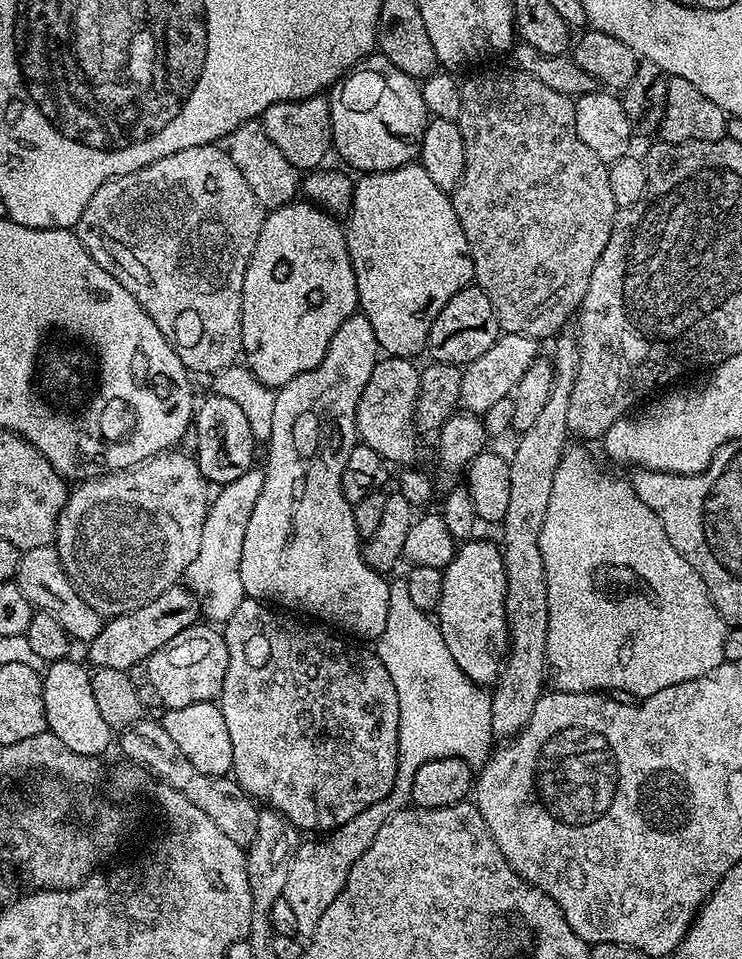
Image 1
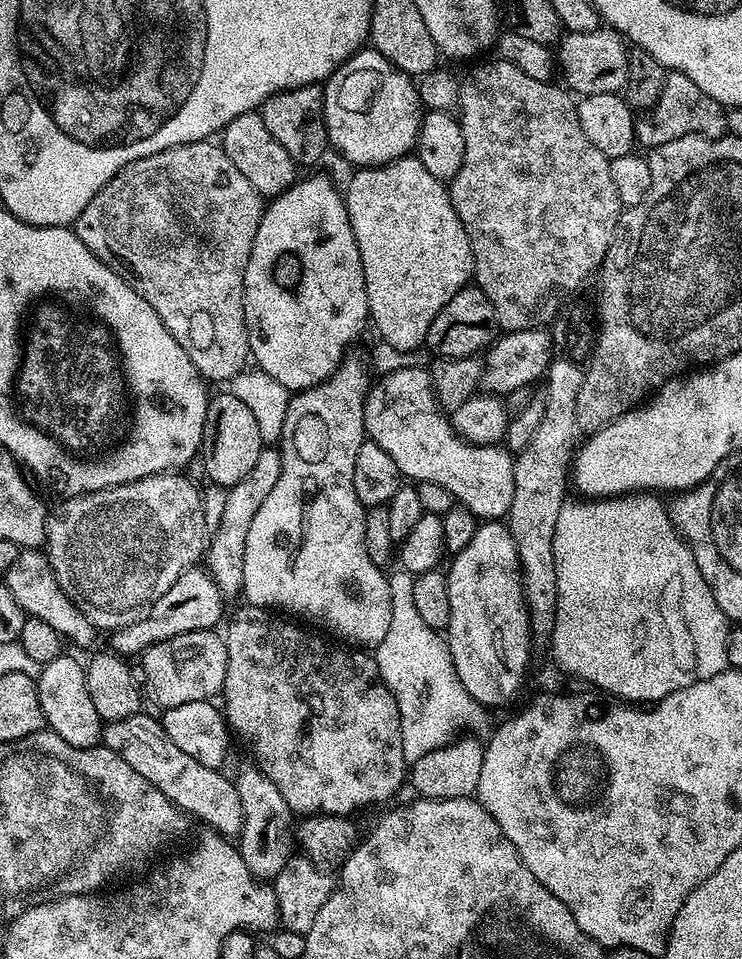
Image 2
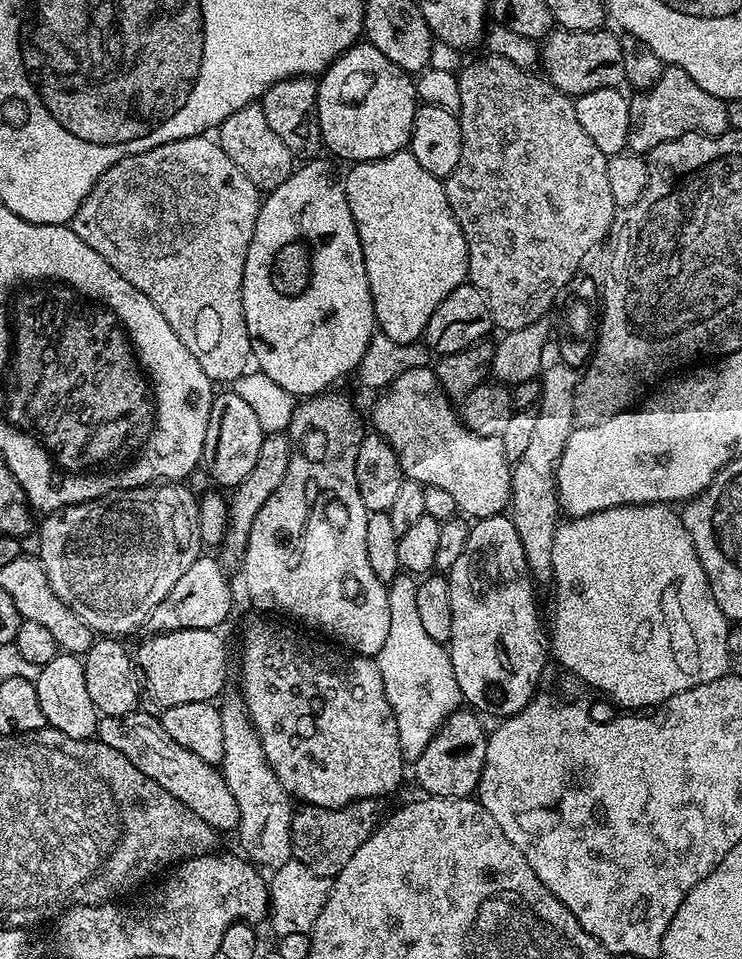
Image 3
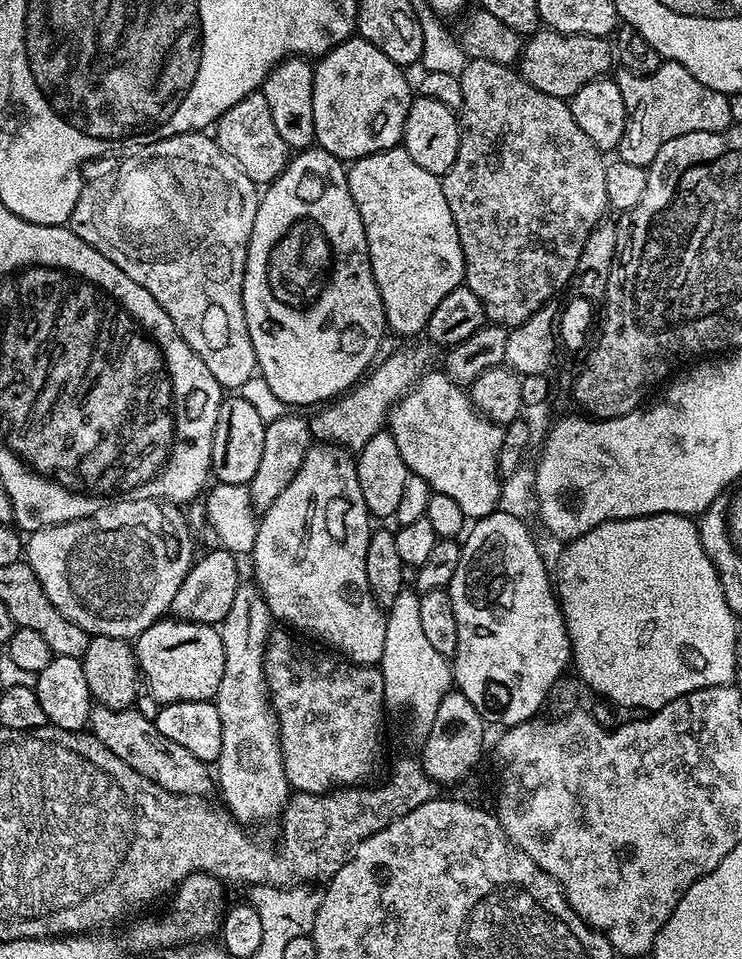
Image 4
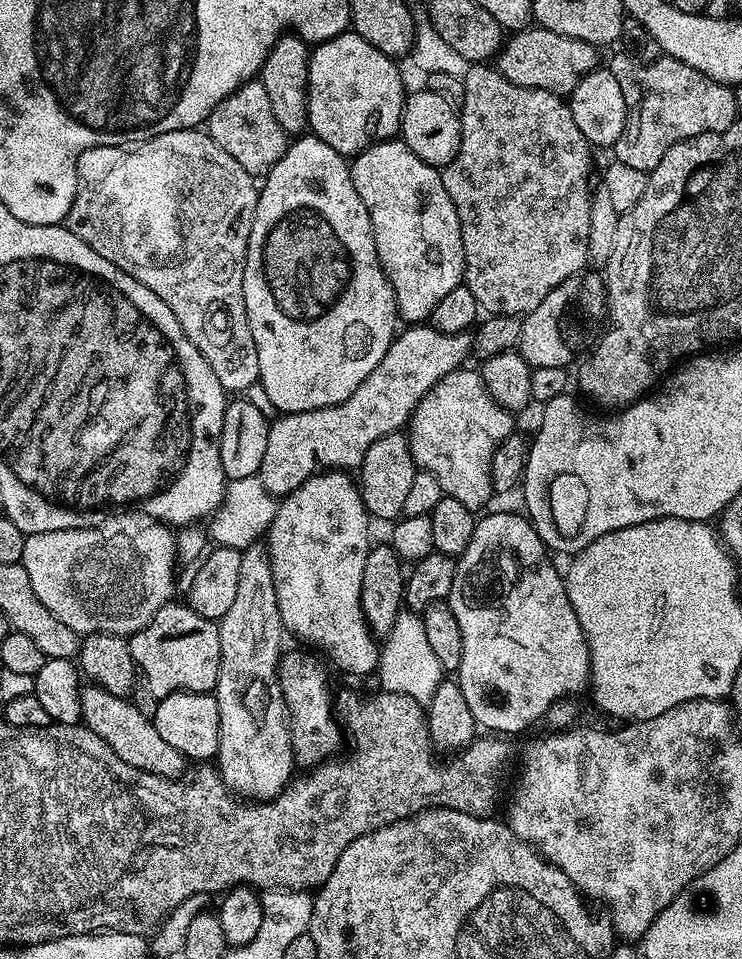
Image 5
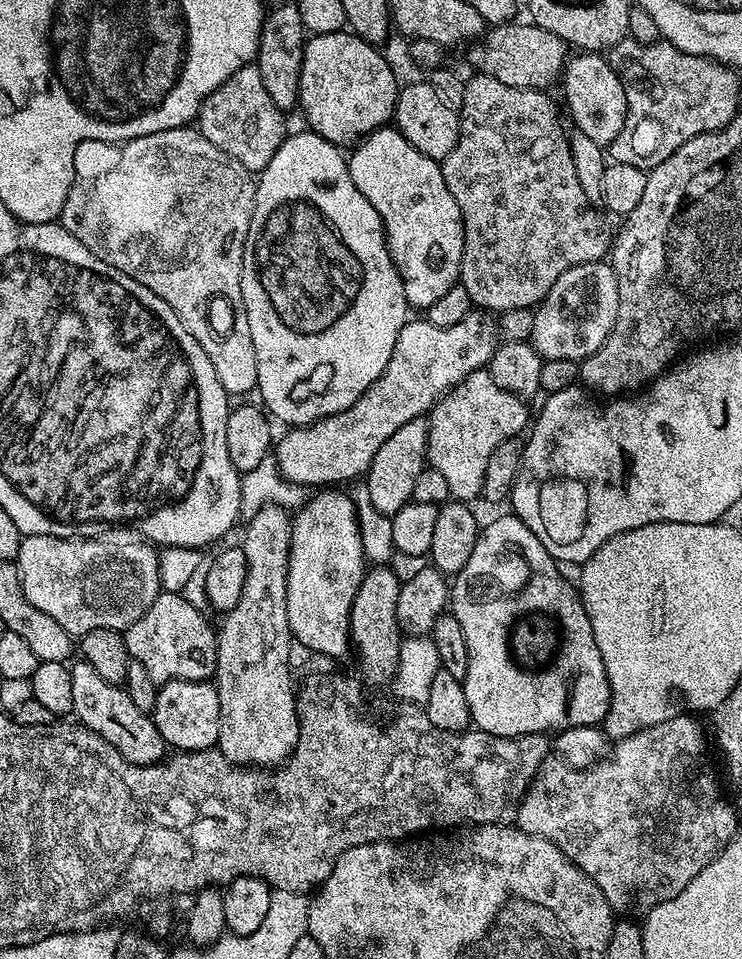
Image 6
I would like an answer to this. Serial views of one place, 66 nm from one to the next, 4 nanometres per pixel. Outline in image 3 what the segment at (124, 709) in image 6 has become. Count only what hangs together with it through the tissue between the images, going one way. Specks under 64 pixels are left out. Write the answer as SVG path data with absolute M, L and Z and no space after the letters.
M139 710L128 716L100 716L98 739L110 746L110 750L118 750L122 758L130 758L130 762L142 770L146 778L158 782L166 794L174 794L178 802L182 802L188 811L202 818L202 822L209 824L217 833L239 829L238 802L234 802L234 794L230 794L230 786L226 786L223 771L217 765L202 762L198 754L190 754L186 746L178 746L178 742L166 734L157 717Z

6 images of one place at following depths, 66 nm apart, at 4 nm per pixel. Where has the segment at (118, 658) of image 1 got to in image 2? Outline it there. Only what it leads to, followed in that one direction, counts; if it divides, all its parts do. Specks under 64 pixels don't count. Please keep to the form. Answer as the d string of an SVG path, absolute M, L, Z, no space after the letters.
M196 566L189 568L144 615L126 626L115 629L111 633L111 651L121 658L139 657L150 646L158 642L166 642L178 634L215 629L217 627L215 624L219 622L220 615L224 612L226 602L215 580L208 575L207 571L200 569L199 572L198 569L199 567Z

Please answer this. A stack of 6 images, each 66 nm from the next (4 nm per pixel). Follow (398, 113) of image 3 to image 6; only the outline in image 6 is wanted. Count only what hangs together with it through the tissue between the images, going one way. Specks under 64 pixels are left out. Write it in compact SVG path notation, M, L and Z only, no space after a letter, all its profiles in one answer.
M351 30L318 32L305 39L298 108L304 111L311 131L331 144L345 146L393 119L398 91L396 72L380 51Z

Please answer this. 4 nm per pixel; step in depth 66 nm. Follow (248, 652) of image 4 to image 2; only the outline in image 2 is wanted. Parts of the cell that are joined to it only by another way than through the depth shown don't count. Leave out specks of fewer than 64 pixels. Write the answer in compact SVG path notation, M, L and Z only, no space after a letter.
M258 770L251 771L235 777L238 798L242 798L244 811L244 829L240 831L238 847L242 862L246 862L246 870L250 870L250 874L255 876L257 881L272 882L286 866L294 848L294 814L286 806L282 794L278 794L278 788L272 780Z

